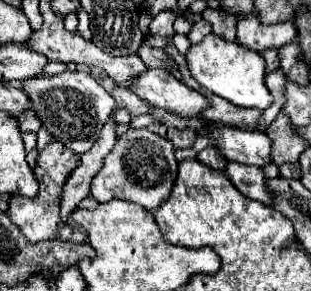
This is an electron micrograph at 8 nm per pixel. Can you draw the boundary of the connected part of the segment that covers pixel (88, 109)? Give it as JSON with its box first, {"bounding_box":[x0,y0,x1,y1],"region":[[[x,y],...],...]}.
{"bounding_box":[22,71,118,153],"region":[[[64,71],[58,75],[40,73],[24,79],[22,89],[30,97],[30,107],[36,111],[42,125],[74,153],[86,153],[98,139],[112,113],[118,109],[114,97],[106,93],[90,73],[82,71]]]}

